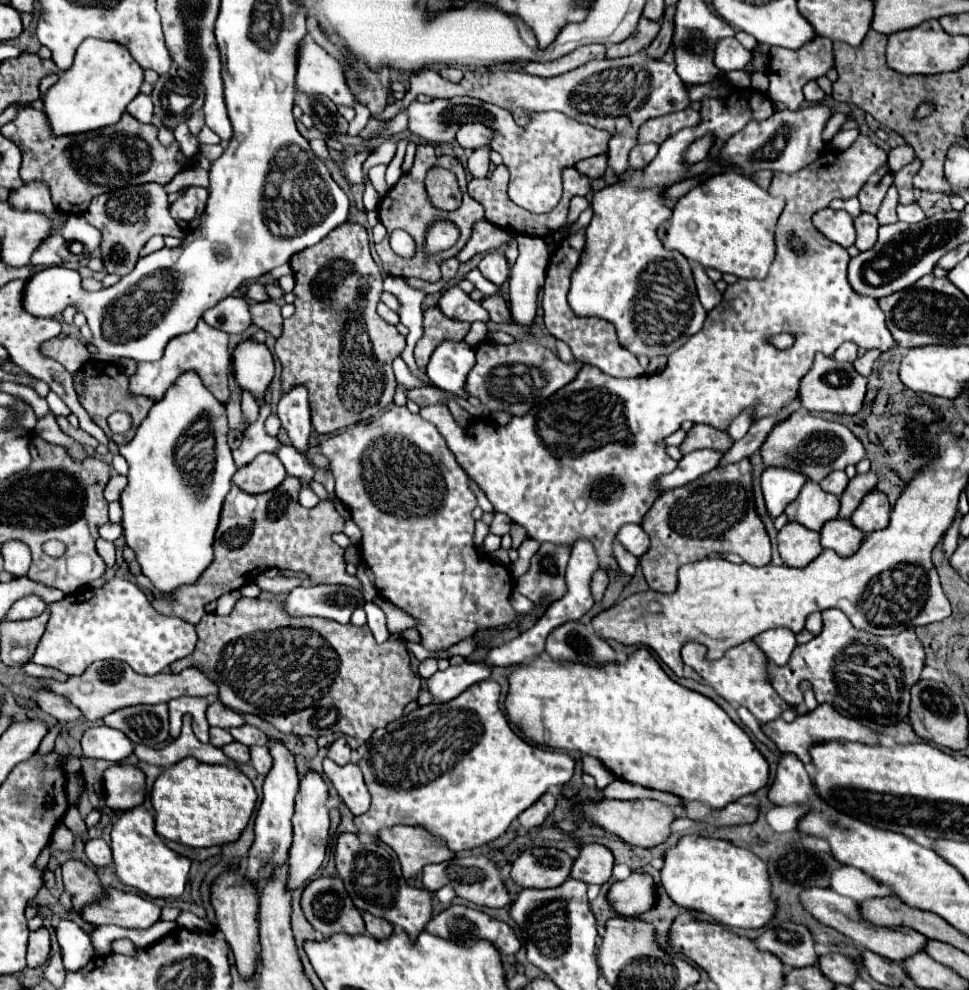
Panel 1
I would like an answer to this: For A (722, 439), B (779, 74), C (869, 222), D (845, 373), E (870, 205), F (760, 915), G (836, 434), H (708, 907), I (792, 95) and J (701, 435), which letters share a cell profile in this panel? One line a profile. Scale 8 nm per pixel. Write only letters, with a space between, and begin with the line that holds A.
A J
B I
C
D
E
F H
G

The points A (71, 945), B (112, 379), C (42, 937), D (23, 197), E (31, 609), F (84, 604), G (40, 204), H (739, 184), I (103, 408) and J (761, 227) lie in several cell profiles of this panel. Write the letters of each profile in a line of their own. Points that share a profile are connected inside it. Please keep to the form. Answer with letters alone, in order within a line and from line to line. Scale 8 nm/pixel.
A
B I
C
D G
E
F
H J

